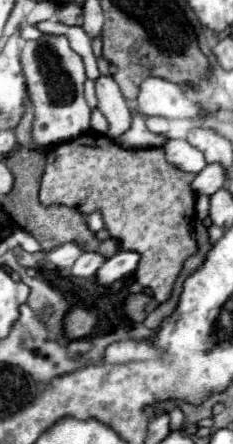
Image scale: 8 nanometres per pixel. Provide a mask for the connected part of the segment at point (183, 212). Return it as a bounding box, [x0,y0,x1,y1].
[39,130,197,302]

